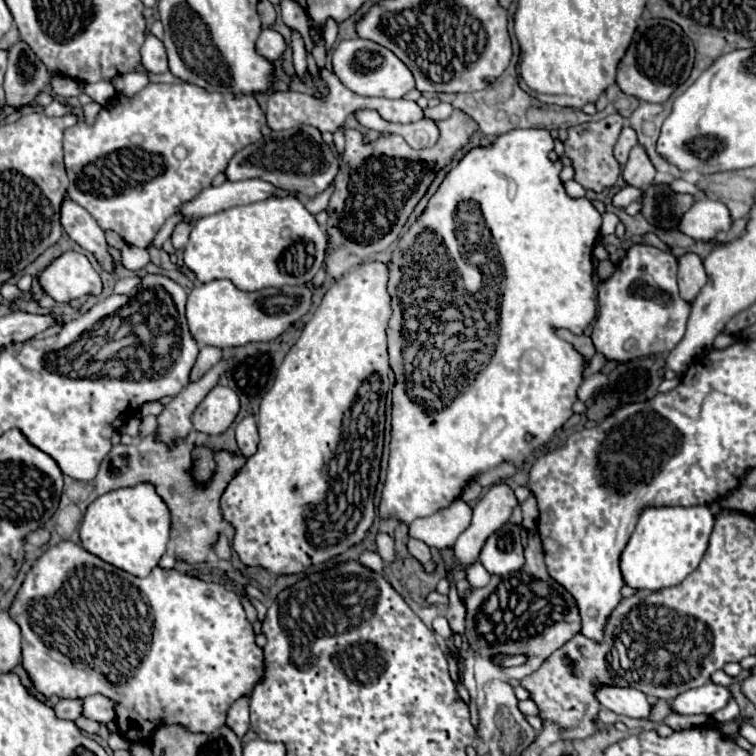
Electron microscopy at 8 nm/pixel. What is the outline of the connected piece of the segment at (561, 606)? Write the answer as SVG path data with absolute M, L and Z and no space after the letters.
M535 531L529 533L527 547L529 557L521 569L501 577L493 575L487 587L475 589L469 599L465 599L465 637L477 655L491 661L497 657L497 653L523 653L529 657L525 665L499 667L509 679L523 679L525 675L533 673L555 649L581 631L575 599L553 577L549 577L541 553L541 539Z

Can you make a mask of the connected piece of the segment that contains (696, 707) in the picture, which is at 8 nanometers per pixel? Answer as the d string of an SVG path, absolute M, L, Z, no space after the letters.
M705 683L697 689L689 689L671 701L673 709L681 715L713 715L723 709L731 699L731 691L727 687L719 687L715 683Z

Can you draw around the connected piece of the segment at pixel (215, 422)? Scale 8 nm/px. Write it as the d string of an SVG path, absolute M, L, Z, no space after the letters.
M217 385L207 393L207 397L195 409L193 427L207 435L219 435L227 431L237 413L239 413L237 393L233 393L233 389L229 387Z

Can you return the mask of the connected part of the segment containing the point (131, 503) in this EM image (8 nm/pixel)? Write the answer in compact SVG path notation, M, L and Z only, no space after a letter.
M139 483L135 487L109 491L87 507L79 529L81 547L121 571L147 577L167 549L171 539L169 525L169 509L163 499L155 493L153 485Z

